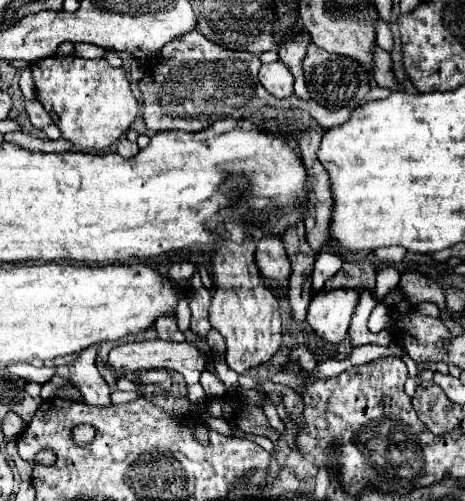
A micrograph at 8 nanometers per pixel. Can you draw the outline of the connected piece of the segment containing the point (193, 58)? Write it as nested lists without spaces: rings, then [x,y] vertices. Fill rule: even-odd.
[[[193,30],[177,40],[171,40],[161,48],[157,60],[147,68],[139,90],[143,94],[143,118],[147,128],[155,132],[185,130],[199,132],[209,128],[213,122],[223,118],[241,118],[253,114],[263,104],[282,108],[301,108],[308,112],[320,125],[329,129],[343,124],[351,117],[354,108],[339,108],[335,112],[319,106],[315,100],[309,102],[295,98],[276,99],[261,88],[257,72],[261,60],[249,50],[227,50],[213,46],[199,30]],[[225,54],[225,56],[223,56]]]

